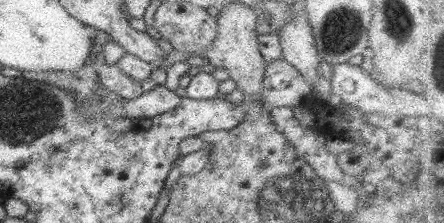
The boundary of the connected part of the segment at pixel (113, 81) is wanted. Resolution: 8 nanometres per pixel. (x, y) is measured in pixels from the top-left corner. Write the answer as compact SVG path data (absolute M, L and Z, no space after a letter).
M98 58L95 62L97 64L98 82L102 88L120 95L125 100L142 95L143 91L140 88L140 82L124 75L115 64L104 65Z

